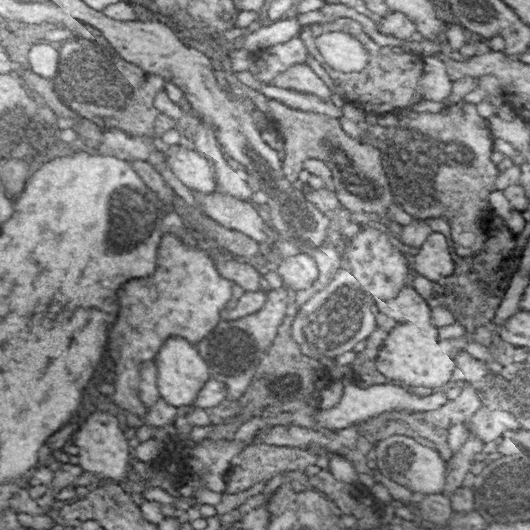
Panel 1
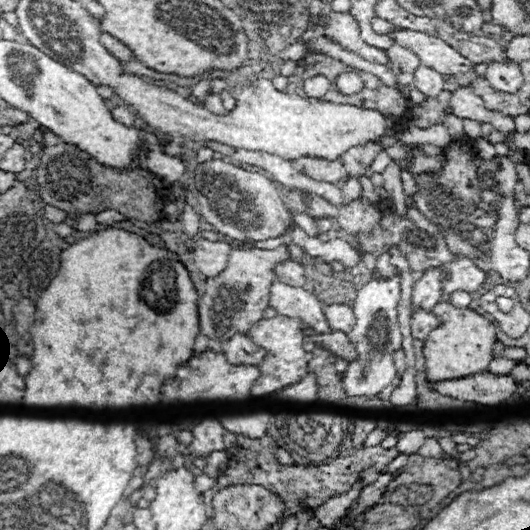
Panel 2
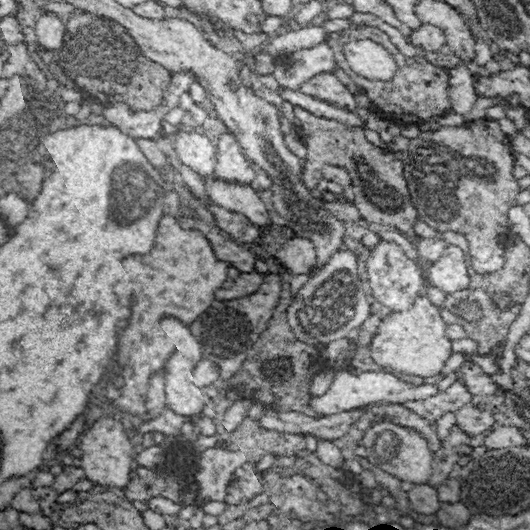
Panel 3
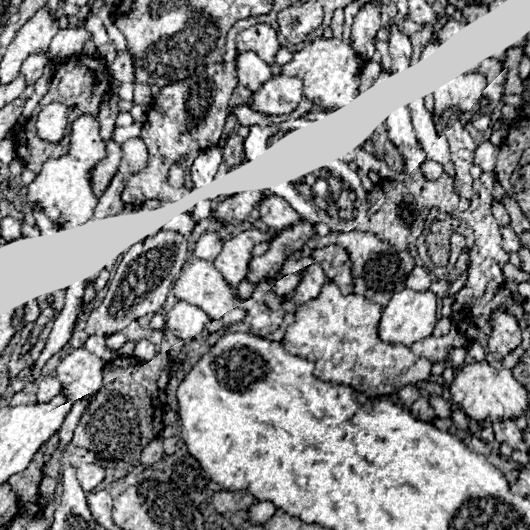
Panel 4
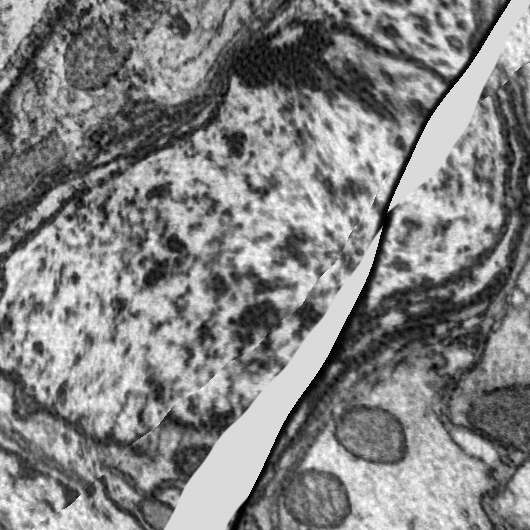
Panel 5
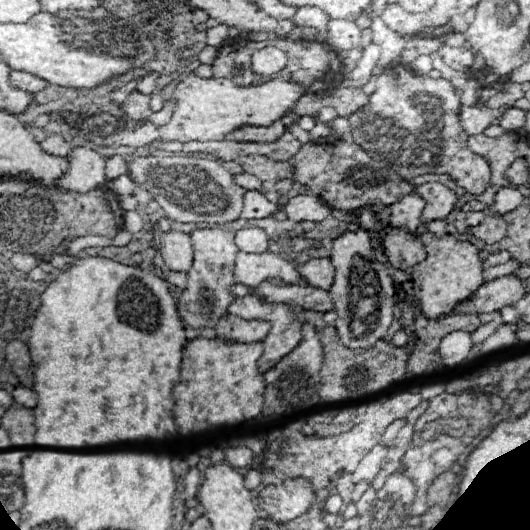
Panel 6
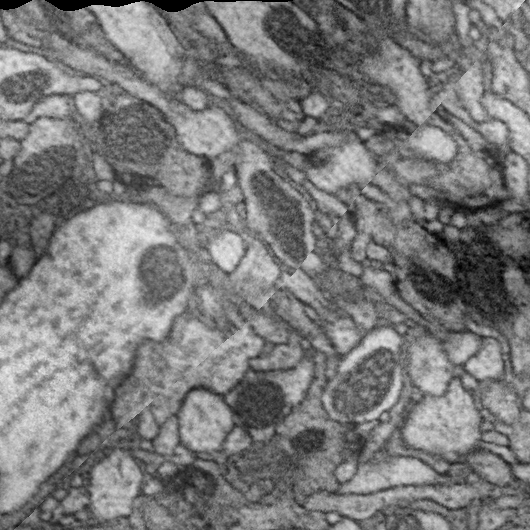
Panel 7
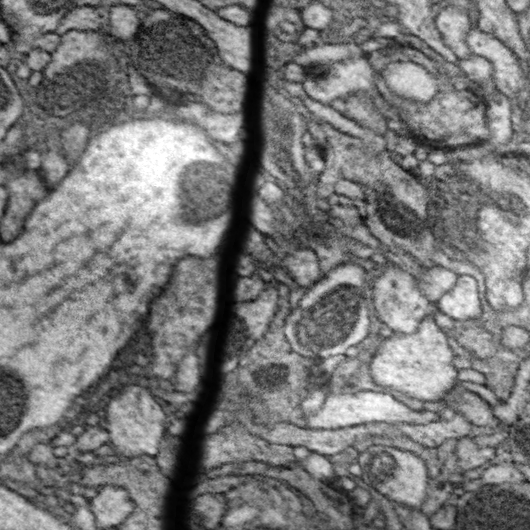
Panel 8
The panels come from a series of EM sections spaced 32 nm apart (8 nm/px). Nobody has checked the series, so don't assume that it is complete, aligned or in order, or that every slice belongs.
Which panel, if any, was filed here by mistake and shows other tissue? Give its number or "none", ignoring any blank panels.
5

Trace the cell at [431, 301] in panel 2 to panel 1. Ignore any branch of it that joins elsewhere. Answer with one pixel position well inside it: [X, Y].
[414, 236]

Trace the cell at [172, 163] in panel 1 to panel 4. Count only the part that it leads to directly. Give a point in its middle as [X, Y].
[186, 320]

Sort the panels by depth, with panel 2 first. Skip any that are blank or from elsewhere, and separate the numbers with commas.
2, 6, 4, 7, 8, 3, 1

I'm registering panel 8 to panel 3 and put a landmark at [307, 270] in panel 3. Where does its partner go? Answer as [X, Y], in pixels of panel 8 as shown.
[308, 282]

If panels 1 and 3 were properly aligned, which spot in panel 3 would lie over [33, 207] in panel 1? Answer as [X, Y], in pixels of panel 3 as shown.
[48, 209]

